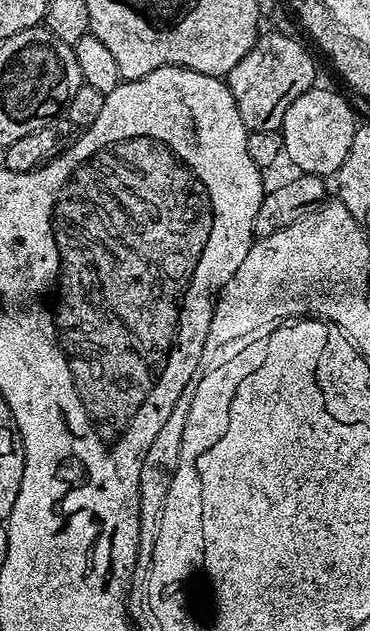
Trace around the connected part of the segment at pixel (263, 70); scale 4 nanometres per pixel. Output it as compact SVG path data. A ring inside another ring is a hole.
M271 32L268 36L266 33L260 35L249 54L245 54L245 58L241 58L241 62L237 62L237 66L233 66L233 70L227 73L225 83L233 94L233 102L237 102L237 114L241 114L241 122L247 127L248 132L277 132L283 127L285 110L289 110L289 106L297 102L297 98L301 98L301 94L305 94L316 83L315 60L293 37L282 36L279 32Z

